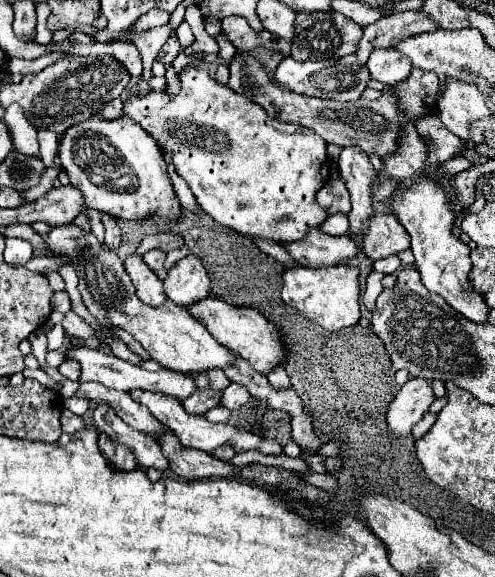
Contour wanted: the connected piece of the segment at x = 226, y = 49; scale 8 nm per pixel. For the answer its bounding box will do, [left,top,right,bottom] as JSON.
[215,33,237,62]

